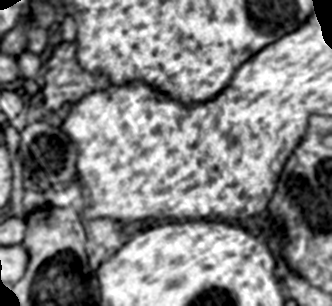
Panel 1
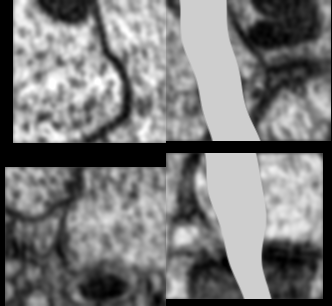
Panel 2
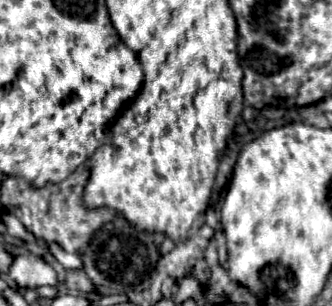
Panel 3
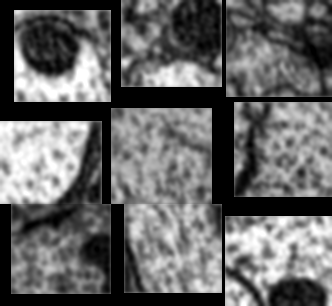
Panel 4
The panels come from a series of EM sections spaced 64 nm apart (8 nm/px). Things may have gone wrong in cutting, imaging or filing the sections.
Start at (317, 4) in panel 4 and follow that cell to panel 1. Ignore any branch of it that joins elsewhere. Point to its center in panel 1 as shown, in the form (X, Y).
(5, 68)

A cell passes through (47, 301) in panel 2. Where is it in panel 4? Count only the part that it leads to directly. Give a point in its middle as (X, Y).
(290, 12)

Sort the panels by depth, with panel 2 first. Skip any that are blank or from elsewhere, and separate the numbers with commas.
2, 1, 3, 4

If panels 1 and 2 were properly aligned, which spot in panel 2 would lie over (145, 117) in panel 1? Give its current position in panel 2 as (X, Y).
(108, 182)

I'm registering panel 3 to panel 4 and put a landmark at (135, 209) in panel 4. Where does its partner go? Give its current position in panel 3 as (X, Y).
(218, 88)

